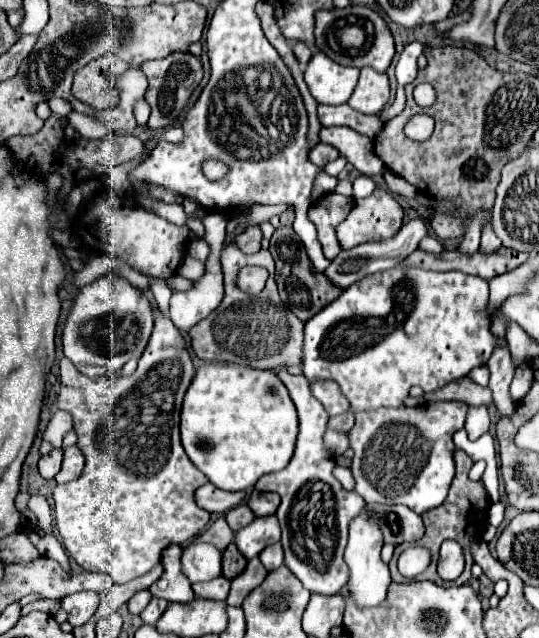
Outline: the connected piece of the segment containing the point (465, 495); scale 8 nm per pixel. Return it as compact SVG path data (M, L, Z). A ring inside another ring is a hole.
M457 450L457 452L455 452L455 464L457 464L457 474L455 474L453 484L451 484L451 488L449 488L449 496L445 498L445 502L443 502L441 506L437 506L437 508L433 508L433 510L427 510L427 512L421 516L423 522L427 524L427 532L425 532L423 540L415 542L417 546L423 546L423 548L427 548L427 550L431 552L431 564L429 564L427 570L421 572L415 580L431 580L431 582L435 582L435 584L439 584L439 586L445 586L445 588L449 588L449 586L461 586L461 584L465 584L465 582L471 578L473 558L471 558L471 554L469 554L469 542L481 536L483 526L485 526L485 518L487 518L485 512L487 512L489 504L491 504L491 502L489 502L489 496L487 496L487 492L485 492L483 482L471 482L471 480L467 478L467 472L471 470L471 464L473 464L473 462L471 462L471 458L469 458L463 450ZM443 540L459 540L459 544L461 544L464 551L465 568L463 574L461 574L457 580L453 580L453 582L441 580L439 574L437 574L437 568L435 568L437 556L439 556L439 546L441 546Z

